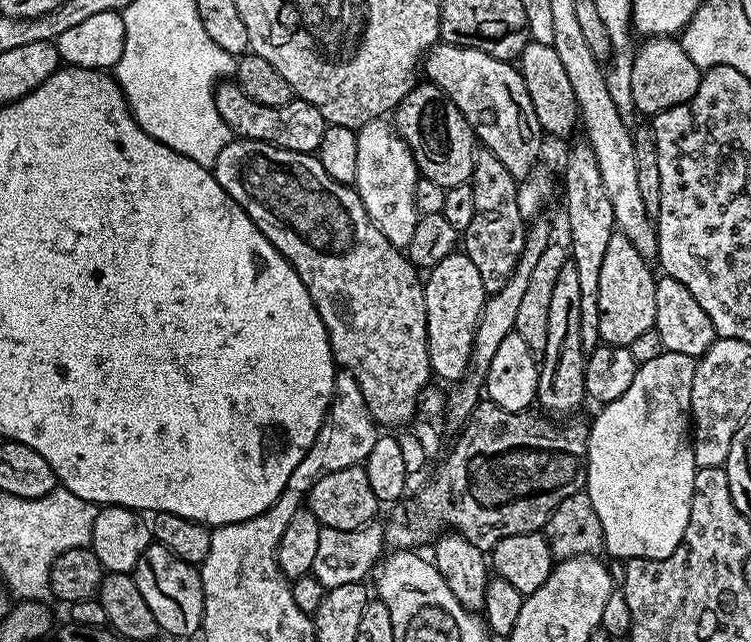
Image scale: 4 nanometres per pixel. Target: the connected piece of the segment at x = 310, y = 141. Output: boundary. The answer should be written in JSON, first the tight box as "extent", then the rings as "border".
{"extent":[216,82,326,153],"border":[[[224,82],[217,87],[216,105],[218,114],[222,114],[222,122],[230,126],[233,134],[245,140],[261,140],[286,150],[310,153],[315,153],[322,142],[326,121],[317,108],[299,98],[293,98],[288,104],[277,108],[262,106],[262,102],[254,102],[254,98],[245,94],[239,84]]]}

